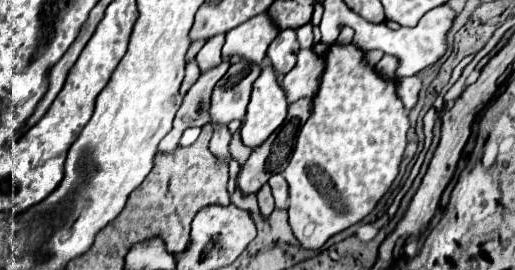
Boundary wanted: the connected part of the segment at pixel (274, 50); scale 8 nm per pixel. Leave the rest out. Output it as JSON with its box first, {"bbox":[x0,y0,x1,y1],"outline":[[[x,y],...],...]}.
{"bbox":[266,30,300,74],"outline":[[[282,30],[276,36],[276,40],[270,44],[266,56],[268,56],[276,74],[286,74],[294,68],[298,50],[300,50],[300,46],[296,40],[296,32],[294,30]]]}

